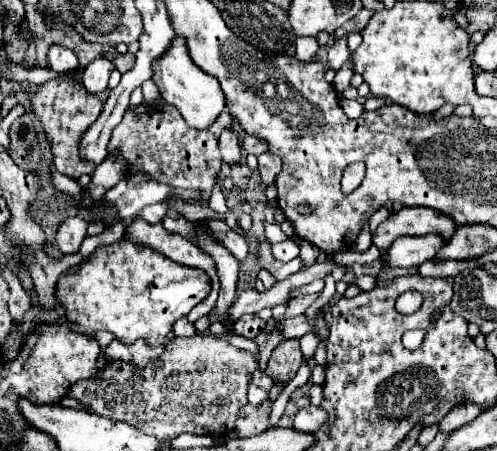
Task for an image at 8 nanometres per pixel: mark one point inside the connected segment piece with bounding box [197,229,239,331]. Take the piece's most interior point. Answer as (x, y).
(227, 268)

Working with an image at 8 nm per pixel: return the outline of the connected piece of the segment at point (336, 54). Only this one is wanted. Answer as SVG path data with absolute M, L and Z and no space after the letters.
M339 39L329 49L329 63L327 63L327 67L339 71L349 59L351 59L351 51L347 47L347 39Z

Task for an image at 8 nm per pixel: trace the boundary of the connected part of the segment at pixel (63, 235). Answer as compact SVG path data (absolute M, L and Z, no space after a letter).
M81 215L69 217L69 219L65 219L59 225L57 235L55 235L55 243L57 243L57 247L59 247L59 251L63 255L77 253L79 251L81 241L87 235L87 225L89 225L89 221L85 217L81 217Z

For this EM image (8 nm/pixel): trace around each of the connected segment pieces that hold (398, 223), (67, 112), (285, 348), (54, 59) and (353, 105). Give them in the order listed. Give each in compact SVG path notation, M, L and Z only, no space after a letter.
M403 207L377 227L373 245L385 251L401 235L421 237L429 233L441 235L445 241L449 241L455 233L455 223L447 215L441 215L441 211L433 211L429 207Z
M63 77L63 79L51 79L51 81L43 83L37 91L33 91L31 93L31 107L33 107L35 115L39 117L43 131L51 139L53 155L55 155L53 163L55 163L57 171L61 171L63 175L69 175L71 179L79 179L83 173L91 175L93 169L95 169L95 165L81 161L81 157L77 153L77 147L79 147L81 135L85 133L85 129L101 113L103 103L99 101L99 97L87 93L83 89L83 85L77 85L71 79Z
M285 339L273 349L269 365L267 365L267 375L277 377L277 379L285 379L285 375L295 375L299 371L299 367L303 365L303 361L305 359L299 349L299 341Z
M51 45L47 53L47 61L53 71L69 71L79 67L75 53L63 45Z
M342 99L340 101L340 105L344 113L350 119L359 118L362 112L364 111L363 105L360 104L357 100Z

